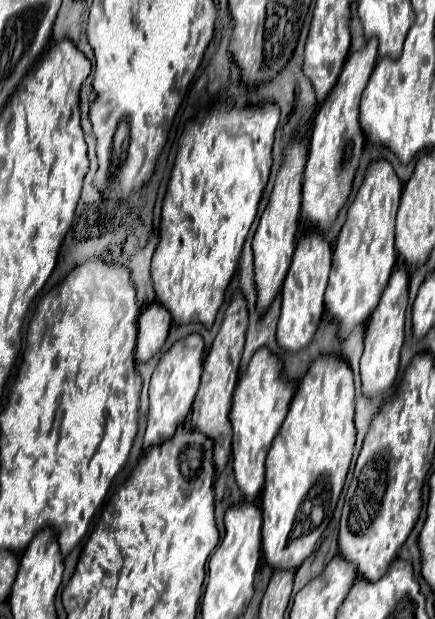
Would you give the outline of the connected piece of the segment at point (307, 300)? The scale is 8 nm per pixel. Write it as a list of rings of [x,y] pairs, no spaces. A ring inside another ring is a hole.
[[[304,234],[298,240],[288,276],[282,286],[282,314],[278,320],[278,344],[288,352],[298,352],[306,348],[316,332],[316,326],[324,310],[324,288],[330,272],[332,246],[322,238],[322,234]]]

